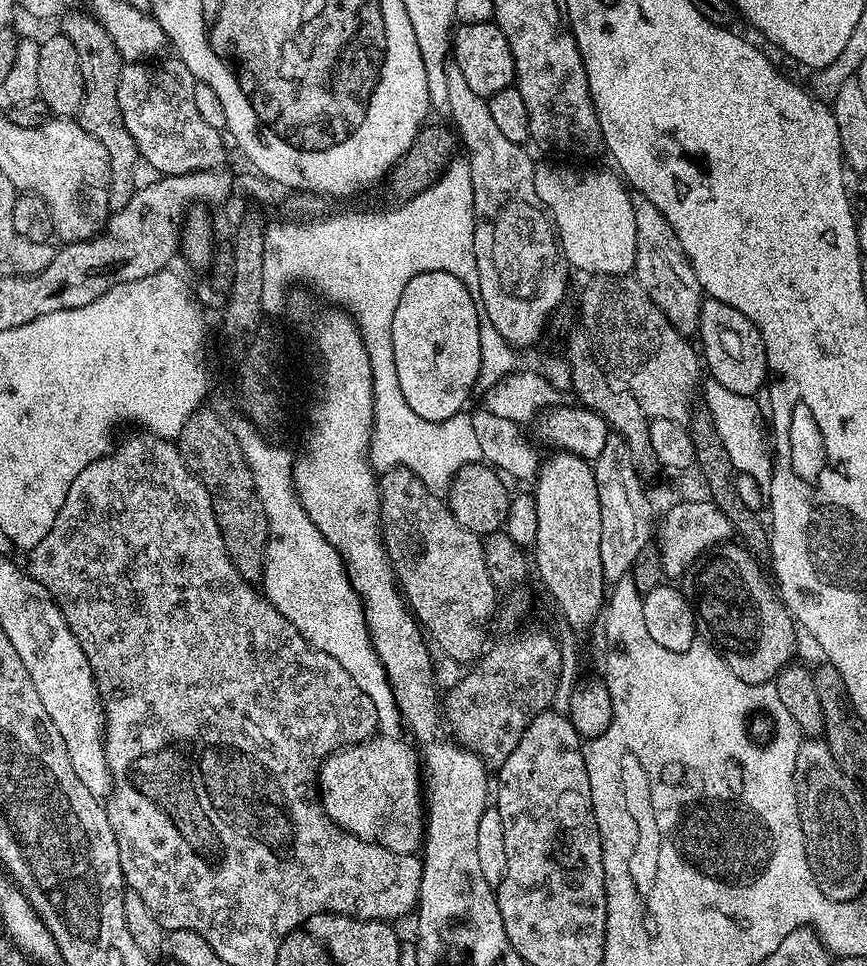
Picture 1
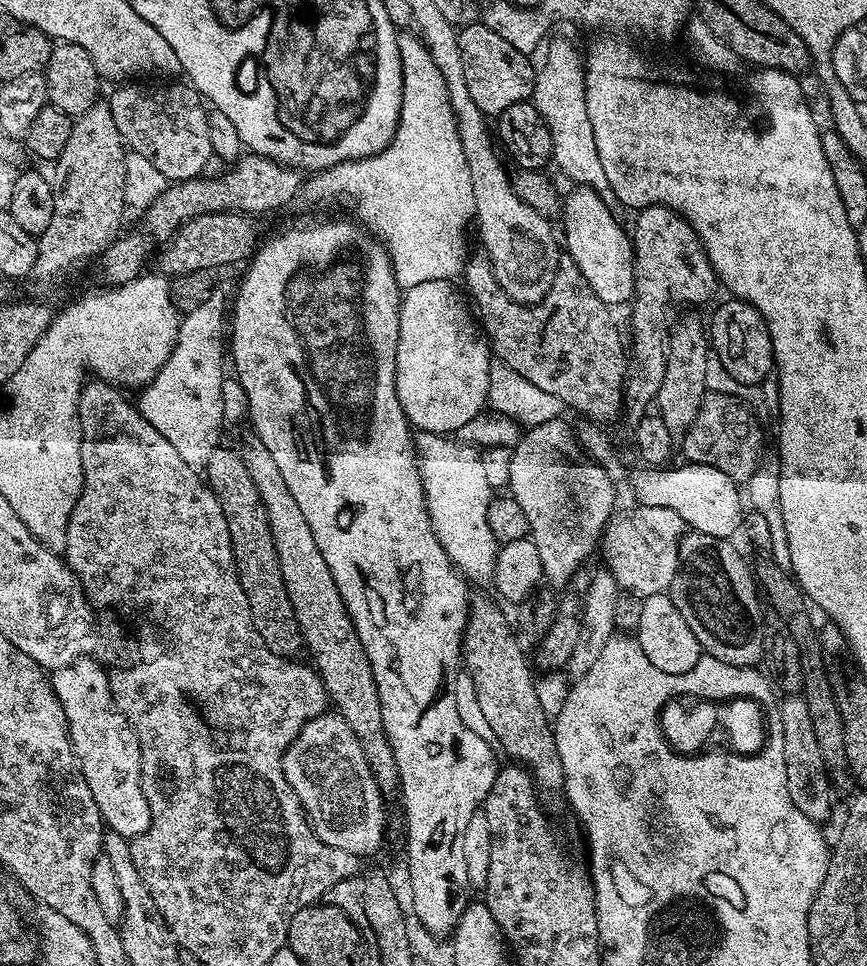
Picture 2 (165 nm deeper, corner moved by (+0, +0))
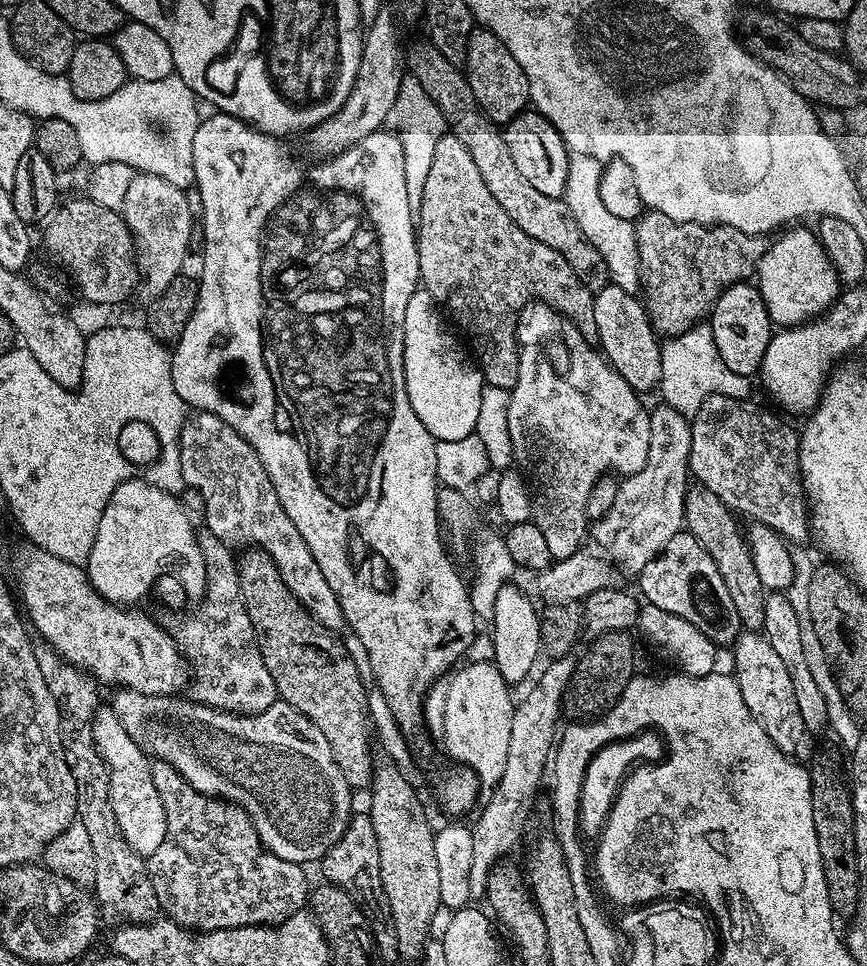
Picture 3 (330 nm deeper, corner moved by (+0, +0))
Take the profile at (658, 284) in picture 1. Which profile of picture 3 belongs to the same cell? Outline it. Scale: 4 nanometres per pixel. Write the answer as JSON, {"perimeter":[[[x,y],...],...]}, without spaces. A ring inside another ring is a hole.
{"perimeter":[[[653,407],[650,412],[650,454],[646,454],[646,466],[642,466],[638,474],[619,481],[614,506],[590,528],[593,542],[601,548],[599,551],[609,561],[616,560],[622,571],[632,574],[640,573],[646,562],[653,560],[666,542],[684,528],[684,495],[690,487],[688,459],[692,453],[692,425],[683,411],[659,407]]]}

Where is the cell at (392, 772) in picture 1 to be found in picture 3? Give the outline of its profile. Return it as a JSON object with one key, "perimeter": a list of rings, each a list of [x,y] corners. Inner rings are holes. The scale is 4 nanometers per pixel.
{"perimeter":[[[122,688],[113,691],[113,693],[110,707],[112,713],[118,718],[118,722],[122,722],[126,734],[130,734],[130,738],[140,748],[143,748],[149,757],[174,766],[174,770],[178,770],[178,774],[182,774],[182,778],[186,778],[186,782],[190,782],[190,786],[194,786],[194,790],[198,790],[207,796],[214,796],[217,800],[227,800],[229,804],[240,808],[248,816],[248,819],[251,820],[261,844],[264,845],[267,851],[273,852],[278,858],[282,858],[286,862],[308,866],[311,865],[311,860],[312,863],[319,861],[321,856],[325,856],[328,853],[330,846],[334,846],[334,842],[338,842],[338,838],[342,838],[349,820],[354,815],[354,809],[352,809],[354,790],[346,782],[342,770],[338,770],[338,762],[334,762],[334,754],[330,750],[330,744],[326,742],[326,738],[322,738],[322,732],[312,722],[307,720],[302,713],[290,707],[286,701],[278,698],[270,707],[258,714],[239,716],[236,712],[223,712],[205,704],[198,704],[191,698],[180,700],[184,698],[181,698],[179,695],[147,696],[138,690],[130,690],[129,688]]]}

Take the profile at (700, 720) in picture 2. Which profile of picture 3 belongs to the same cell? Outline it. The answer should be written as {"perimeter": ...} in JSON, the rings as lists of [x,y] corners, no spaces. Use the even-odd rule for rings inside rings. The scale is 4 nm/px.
{"perimeter":[[[645,730],[630,737],[618,738],[602,747],[592,756],[585,770],[583,786],[579,795],[577,831],[588,840],[594,840],[602,833],[607,820],[606,809],[616,794],[619,779],[625,771],[636,764],[659,763],[665,757],[666,744],[663,737],[654,730]]]}

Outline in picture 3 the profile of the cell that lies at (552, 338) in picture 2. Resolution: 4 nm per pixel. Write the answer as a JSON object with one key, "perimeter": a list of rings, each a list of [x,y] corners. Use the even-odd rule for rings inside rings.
{"perimeter":[[[451,134],[441,136],[438,146],[434,146],[434,162],[430,162],[430,174],[426,174],[426,186],[418,205],[416,249],[420,284],[436,299],[437,305],[447,313],[450,320],[452,315],[451,323],[461,333],[464,331],[468,335],[471,355],[484,376],[485,385],[511,389],[518,359],[518,348],[514,343],[518,313],[533,299],[532,295],[536,295],[535,299],[539,303],[555,308],[565,321],[573,320],[580,331],[577,333],[583,339],[589,342],[596,340],[592,305],[594,293],[580,281],[578,274],[574,274],[570,262],[566,262],[558,250],[542,246],[542,242],[530,238],[526,230],[518,230],[518,226],[510,222],[510,214],[498,206],[486,182],[482,182],[482,173],[478,166],[474,166],[470,150],[466,150],[466,146],[462,146],[462,142],[458,142],[458,138]]]}

